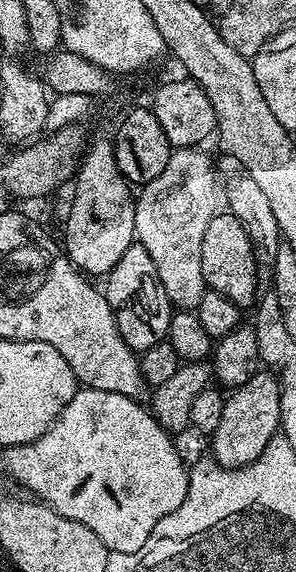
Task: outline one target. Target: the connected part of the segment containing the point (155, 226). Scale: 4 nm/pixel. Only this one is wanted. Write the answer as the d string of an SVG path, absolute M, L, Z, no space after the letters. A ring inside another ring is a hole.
M198 147L171 150L160 177L137 192L134 212L136 241L152 257L158 283L175 308L194 311L208 290L202 272L204 229L220 207L220 187L214 184L214 167Z

